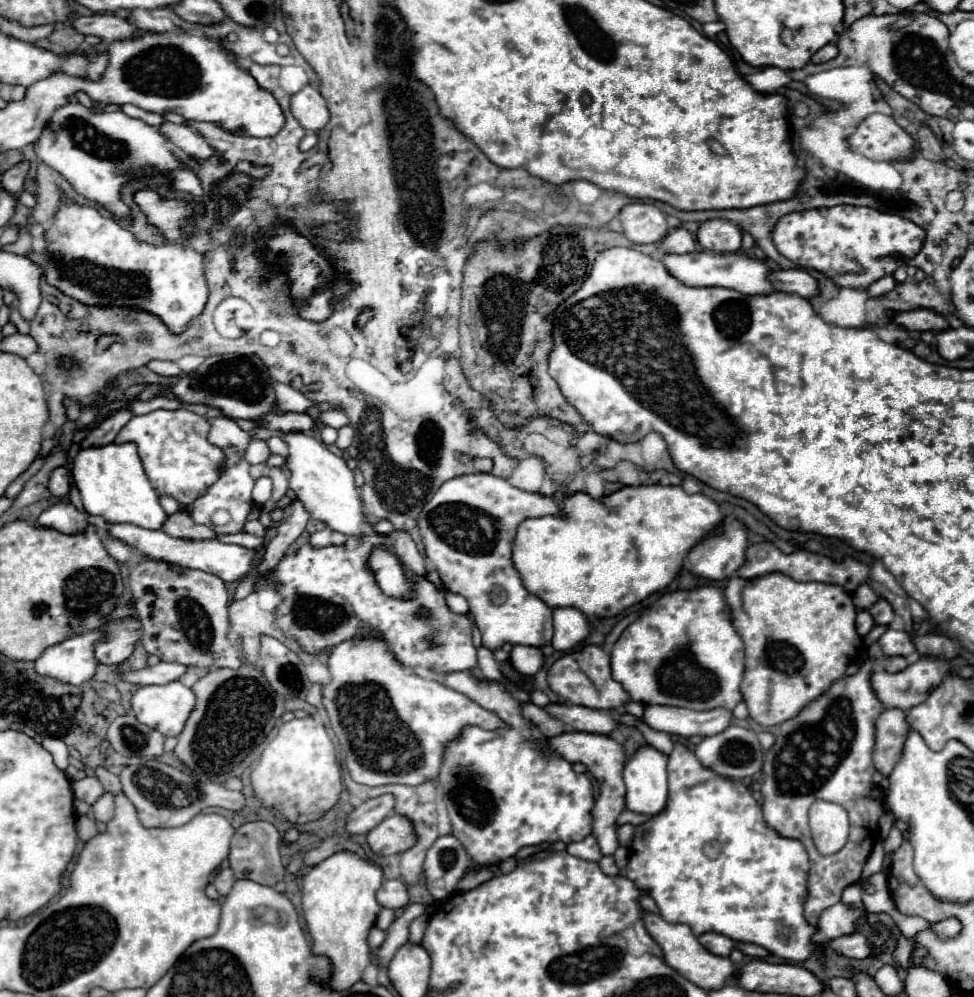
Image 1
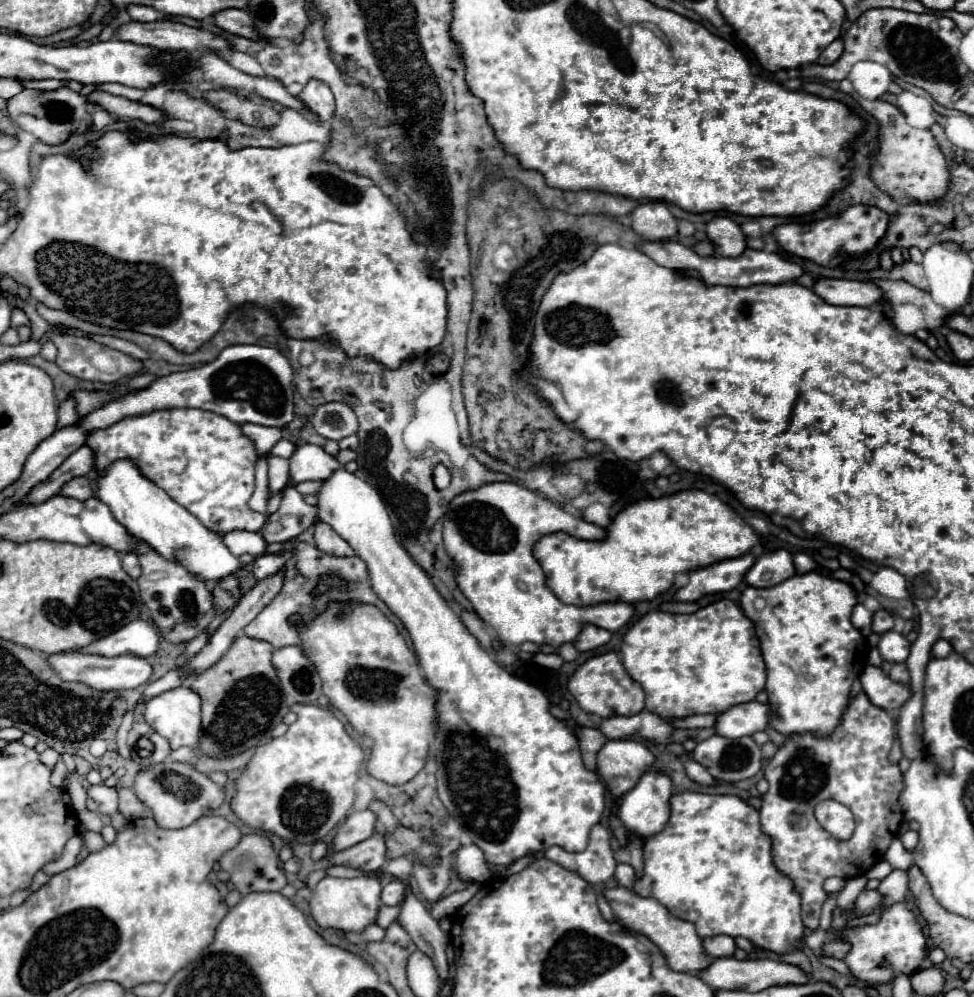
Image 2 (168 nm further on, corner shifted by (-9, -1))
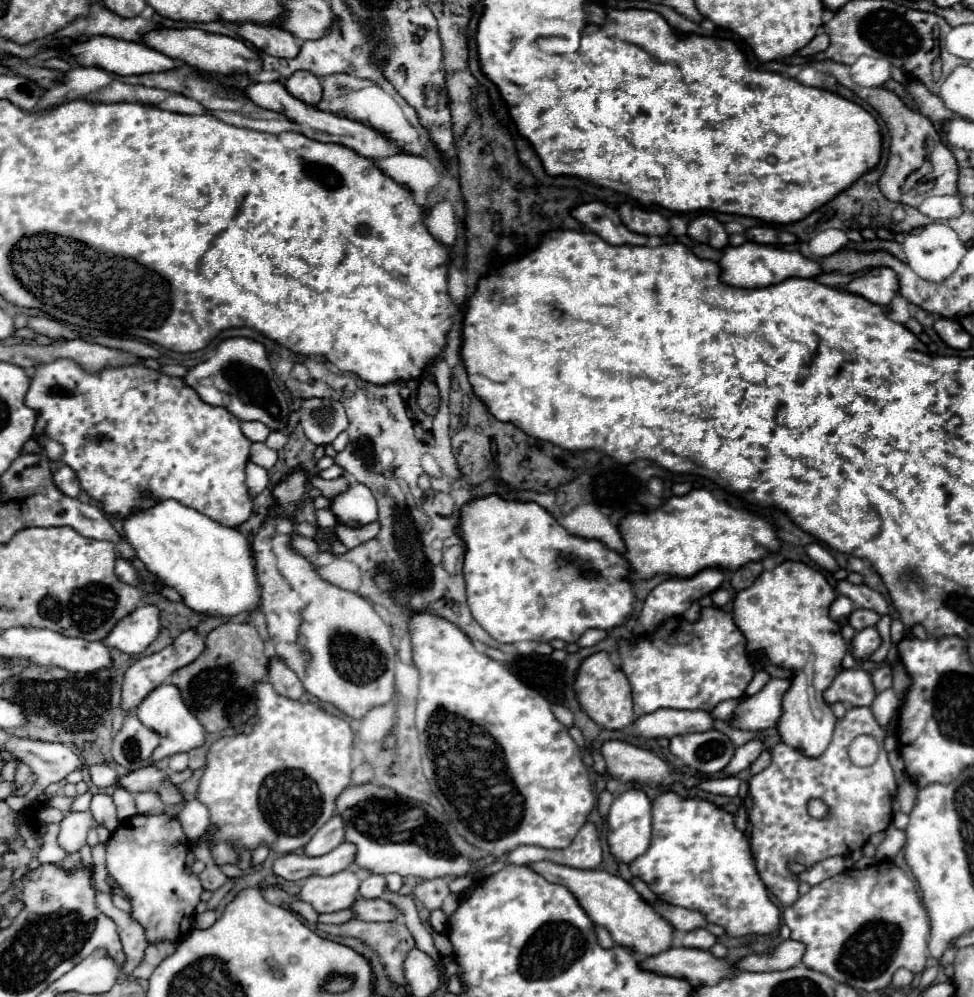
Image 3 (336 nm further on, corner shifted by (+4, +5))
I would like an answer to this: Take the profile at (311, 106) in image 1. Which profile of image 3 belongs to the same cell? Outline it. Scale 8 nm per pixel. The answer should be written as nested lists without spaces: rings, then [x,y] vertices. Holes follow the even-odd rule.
[[[296,71],[292,77],[284,81],[284,87],[288,89],[290,95],[308,105],[316,105],[322,99],[322,85],[318,77],[312,75],[310,71]]]

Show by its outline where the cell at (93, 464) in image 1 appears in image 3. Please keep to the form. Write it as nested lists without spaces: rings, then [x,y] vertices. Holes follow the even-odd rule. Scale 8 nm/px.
[[[162,499],[156,501],[148,509],[136,509],[128,515],[122,517],[124,525],[124,535],[126,541],[136,549],[138,559],[164,583],[174,587],[178,593],[182,593],[184,603],[198,611],[198,613],[208,613],[208,615],[240,615],[254,611],[258,605],[258,581],[256,581],[256,571],[250,561],[250,545],[248,541],[230,527],[222,527],[216,521],[208,519],[206,515],[174,501],[174,499]]]

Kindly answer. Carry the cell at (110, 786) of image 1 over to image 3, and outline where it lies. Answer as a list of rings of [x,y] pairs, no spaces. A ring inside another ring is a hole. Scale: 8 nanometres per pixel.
[[[136,793],[134,801],[136,801],[138,813],[142,813],[142,815],[156,815],[156,813],[166,811],[164,803],[154,793]]]

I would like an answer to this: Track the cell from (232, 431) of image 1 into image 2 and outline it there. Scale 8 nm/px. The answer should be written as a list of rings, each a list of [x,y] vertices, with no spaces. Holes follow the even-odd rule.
[[[245,423],[241,429],[255,443],[259,455],[267,455],[271,451],[271,447],[281,439],[281,429],[263,427],[263,425],[251,425],[251,423]]]

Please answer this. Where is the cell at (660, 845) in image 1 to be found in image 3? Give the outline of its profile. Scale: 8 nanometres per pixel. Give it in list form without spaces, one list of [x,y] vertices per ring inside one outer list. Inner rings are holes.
[[[662,791],[652,803],[652,831],[654,839],[644,855],[630,863],[632,875],[640,877],[648,887],[668,903],[698,911],[708,923],[720,925],[730,937],[742,935],[770,935],[782,925],[782,911],[772,903],[764,881],[758,877],[750,853],[750,841],[744,831],[734,825],[734,815],[720,809],[712,801],[700,797],[680,797],[674,791]]]

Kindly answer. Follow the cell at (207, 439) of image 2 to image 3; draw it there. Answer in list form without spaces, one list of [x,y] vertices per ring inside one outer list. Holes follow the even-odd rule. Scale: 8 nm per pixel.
[[[56,359],[52,363],[46,365],[38,365],[36,373],[32,377],[30,383],[30,391],[26,395],[26,405],[30,409],[38,411],[38,421],[36,421],[36,441],[44,447],[46,455],[50,461],[62,461],[68,467],[74,469],[76,477],[80,479],[82,489],[96,501],[104,503],[104,511],[116,517],[124,517],[134,509],[144,509],[152,505],[152,499],[142,499],[142,493],[152,493],[156,499],[176,499],[178,503],[192,507],[196,511],[200,511],[202,515],[210,517],[212,521],[224,525],[224,527],[238,527],[242,525],[250,513],[252,513],[252,499],[244,487],[244,467],[246,467],[246,459],[248,459],[248,451],[250,451],[250,441],[242,435],[240,431],[240,419],[234,417],[230,411],[226,411],[224,407],[212,407],[206,405],[204,401],[200,401],[200,397],[196,395],[194,389],[186,387],[182,383],[180,377],[166,377],[158,371],[146,369],[142,365],[128,365],[128,367],[116,367],[116,369],[104,369],[100,373],[86,373],[82,371],[74,361],[70,359]]]

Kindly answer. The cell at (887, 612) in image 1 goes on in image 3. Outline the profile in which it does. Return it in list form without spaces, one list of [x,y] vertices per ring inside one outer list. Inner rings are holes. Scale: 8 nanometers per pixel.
[[[854,609],[852,615],[850,615],[850,625],[860,631],[860,629],[866,629],[866,627],[872,627],[876,625],[880,619],[880,615],[876,611],[870,611],[870,609]]]

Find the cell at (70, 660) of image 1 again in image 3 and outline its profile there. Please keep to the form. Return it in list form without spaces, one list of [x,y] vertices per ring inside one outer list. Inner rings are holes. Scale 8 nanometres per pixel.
[[[144,605],[120,619],[102,643],[130,655],[144,653],[144,649],[158,637],[158,629],[158,609],[154,605]]]

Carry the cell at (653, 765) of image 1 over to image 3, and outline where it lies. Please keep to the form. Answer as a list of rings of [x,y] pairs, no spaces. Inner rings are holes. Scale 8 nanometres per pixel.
[[[626,789],[616,799],[612,801],[610,813],[608,813],[608,845],[612,855],[618,861],[630,863],[636,857],[640,857],[650,843],[650,831],[652,831],[652,809],[650,809],[650,799],[642,789]]]

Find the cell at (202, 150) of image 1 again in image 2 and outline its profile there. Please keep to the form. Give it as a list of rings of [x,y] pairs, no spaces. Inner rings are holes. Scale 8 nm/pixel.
[[[95,89],[89,95],[85,95],[85,99],[89,103],[101,107],[109,115],[119,117],[121,120],[141,119],[145,123],[163,123],[165,121],[165,115],[155,107],[143,105],[143,103],[135,103],[135,101],[125,99],[125,97],[115,97],[111,93],[105,93],[105,91],[99,91],[99,89]]]

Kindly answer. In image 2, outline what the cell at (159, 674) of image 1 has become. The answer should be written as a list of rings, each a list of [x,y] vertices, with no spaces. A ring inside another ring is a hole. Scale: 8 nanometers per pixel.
[[[69,649],[61,653],[53,653],[47,657],[47,663],[51,669],[63,679],[63,681],[81,681],[93,689],[101,691],[119,691],[119,689],[133,689],[139,685],[145,685],[151,677],[151,665],[135,655],[119,655],[119,657],[103,657],[103,655],[89,655],[79,649]]]

